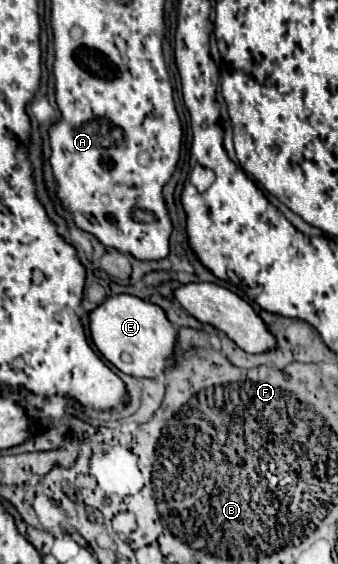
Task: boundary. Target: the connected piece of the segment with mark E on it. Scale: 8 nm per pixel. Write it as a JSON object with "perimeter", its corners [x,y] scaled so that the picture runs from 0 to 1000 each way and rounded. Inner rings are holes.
{"perimeter":[[[385,521],[314,528],[266,560],[266,599],[296,628],[355,660],[402,670],[467,670],[485,652],[509,649],[509,624],[521,613],[521,582],[491,564],[485,550],[450,535],[426,535]]]}

